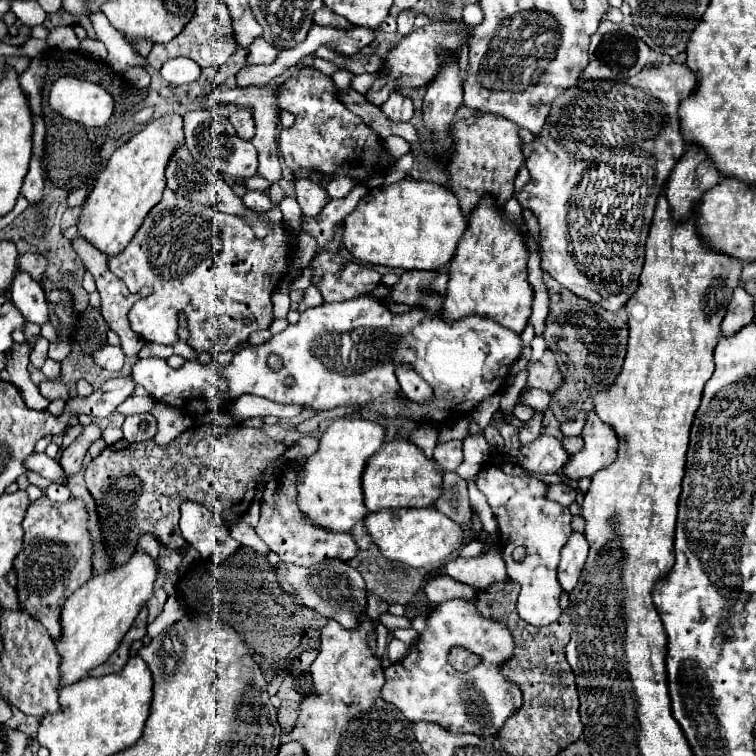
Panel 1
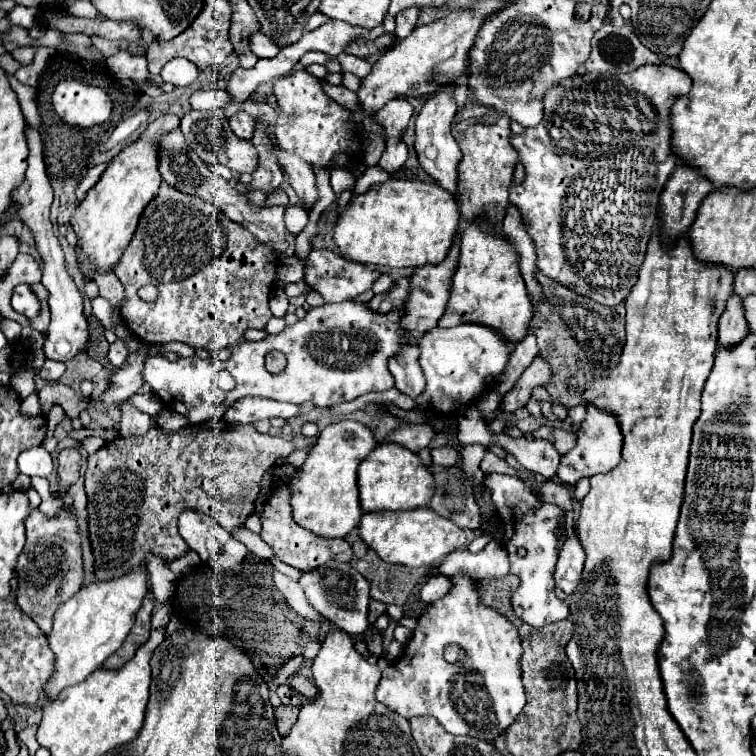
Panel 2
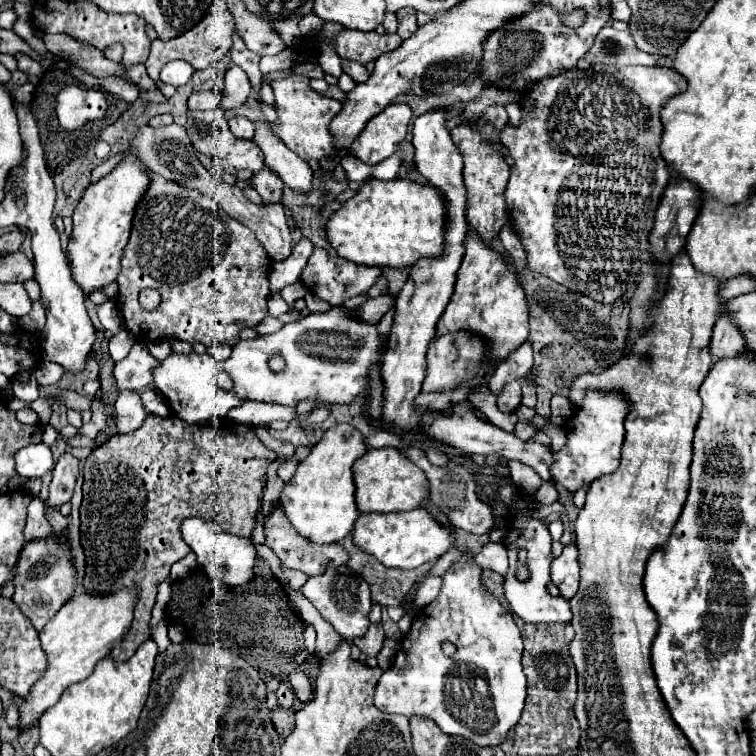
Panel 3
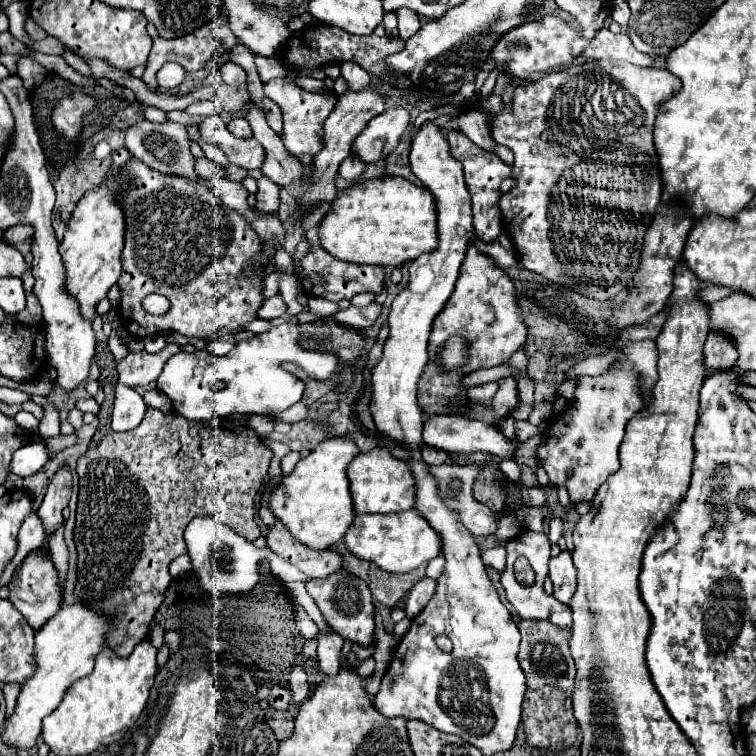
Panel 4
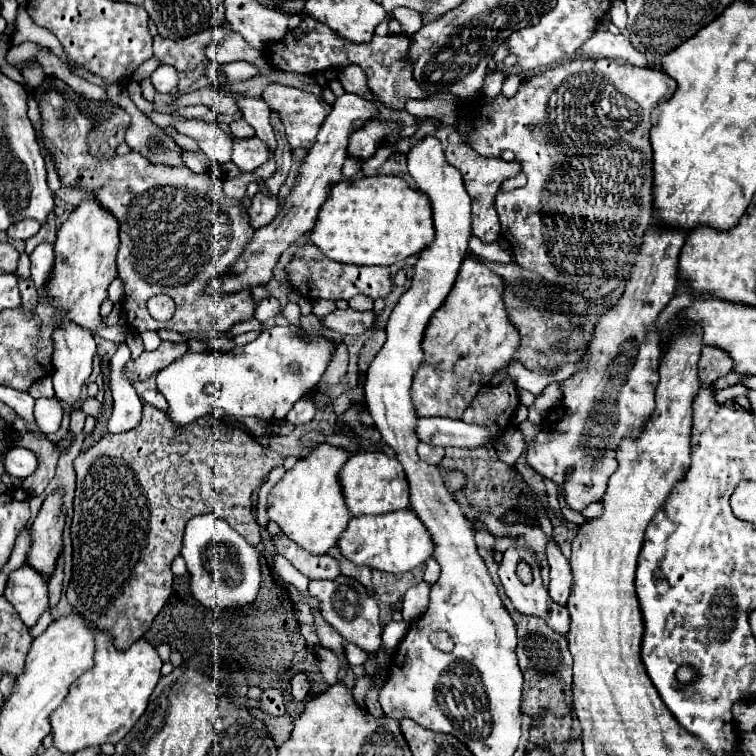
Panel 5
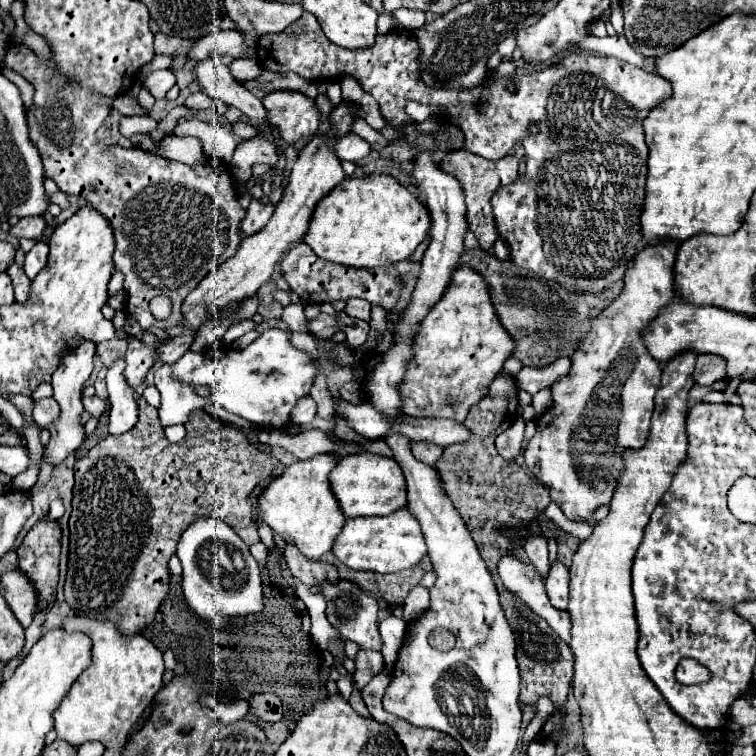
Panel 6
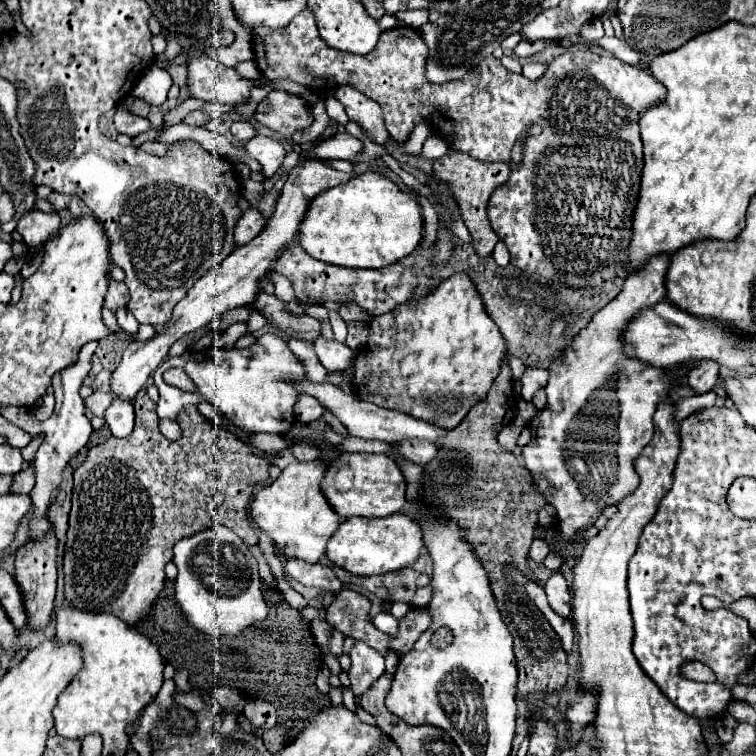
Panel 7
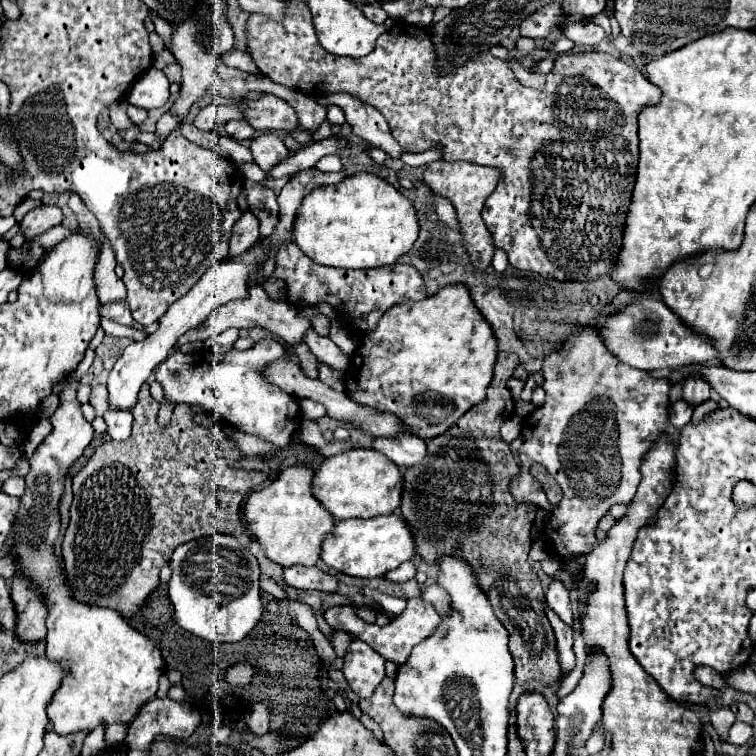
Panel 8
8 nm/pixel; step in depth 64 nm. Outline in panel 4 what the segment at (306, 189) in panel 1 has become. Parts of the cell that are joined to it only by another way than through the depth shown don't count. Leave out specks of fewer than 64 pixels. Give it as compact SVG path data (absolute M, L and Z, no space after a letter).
M252 108L246 116L254 130L254 138L264 146L266 150L266 160L262 164L262 174L274 180L280 186L290 186L294 182L304 180L304 166L302 162L286 152L280 136L266 124L264 112L260 108Z

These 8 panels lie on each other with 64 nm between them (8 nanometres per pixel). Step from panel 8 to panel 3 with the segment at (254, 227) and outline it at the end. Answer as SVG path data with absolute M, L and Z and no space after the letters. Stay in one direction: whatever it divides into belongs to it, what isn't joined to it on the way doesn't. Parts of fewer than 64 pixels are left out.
M264 166L260 172L256 172L250 178L250 186L262 196L262 200L266 204L274 204L274 202L280 202L284 182L280 180L280 176L276 176L276 172L272 172L268 166Z

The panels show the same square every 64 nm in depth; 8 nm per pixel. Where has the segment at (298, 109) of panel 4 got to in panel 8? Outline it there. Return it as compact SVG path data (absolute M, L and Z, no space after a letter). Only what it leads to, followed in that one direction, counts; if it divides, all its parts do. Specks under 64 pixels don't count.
M262 94L260 100L252 102L246 112L246 122L256 130L270 130L276 134L290 134L300 126L296 110L274 94Z

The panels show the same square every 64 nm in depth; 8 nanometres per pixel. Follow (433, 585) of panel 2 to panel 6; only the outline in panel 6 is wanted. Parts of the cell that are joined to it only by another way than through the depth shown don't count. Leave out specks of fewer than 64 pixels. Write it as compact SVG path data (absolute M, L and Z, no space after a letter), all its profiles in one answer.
M418 584L416 588L412 588L412 592L408 592L408 596L406 596L404 604L402 604L402 610L404 610L402 620L408 622L408 624L418 620L428 606L430 606L430 602L428 602L428 588Z

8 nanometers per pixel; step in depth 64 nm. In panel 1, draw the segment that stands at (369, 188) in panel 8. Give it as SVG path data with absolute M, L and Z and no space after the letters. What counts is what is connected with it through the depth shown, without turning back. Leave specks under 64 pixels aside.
M400 180L390 186L372 188L356 210L344 220L344 246L364 264L384 264L404 270L442 270L456 254L460 236L468 222L452 190L420 180Z

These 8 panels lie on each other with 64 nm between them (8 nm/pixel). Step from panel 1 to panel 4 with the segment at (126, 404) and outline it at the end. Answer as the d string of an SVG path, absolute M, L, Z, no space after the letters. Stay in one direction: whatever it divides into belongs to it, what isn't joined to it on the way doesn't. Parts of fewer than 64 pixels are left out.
M148 390L144 394L144 402L146 402L146 406L152 406L152 408L156 408L160 412L172 412L170 400L164 394L160 394L158 390Z

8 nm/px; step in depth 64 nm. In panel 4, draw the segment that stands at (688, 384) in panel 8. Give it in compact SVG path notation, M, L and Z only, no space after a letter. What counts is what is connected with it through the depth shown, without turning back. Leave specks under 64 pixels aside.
M710 332L704 346L704 358L708 374L732 368L736 364L736 344L732 344L732 340L720 332Z

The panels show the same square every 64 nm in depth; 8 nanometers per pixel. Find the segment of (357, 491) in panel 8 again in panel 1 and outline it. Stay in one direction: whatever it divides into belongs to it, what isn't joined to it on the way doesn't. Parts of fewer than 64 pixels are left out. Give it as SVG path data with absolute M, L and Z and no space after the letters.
M408 440L386 442L370 460L362 476L364 504L368 512L384 508L420 508L432 506L440 494L440 470L416 444Z

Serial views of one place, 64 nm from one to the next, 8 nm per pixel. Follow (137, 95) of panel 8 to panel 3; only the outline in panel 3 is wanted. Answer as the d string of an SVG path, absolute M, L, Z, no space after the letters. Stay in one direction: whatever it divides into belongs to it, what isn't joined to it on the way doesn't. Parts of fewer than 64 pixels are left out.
M172 60L168 64L164 64L162 72L160 72L160 80L164 84L172 84L172 86L184 86L192 80L194 76L194 68L186 62L186 60Z

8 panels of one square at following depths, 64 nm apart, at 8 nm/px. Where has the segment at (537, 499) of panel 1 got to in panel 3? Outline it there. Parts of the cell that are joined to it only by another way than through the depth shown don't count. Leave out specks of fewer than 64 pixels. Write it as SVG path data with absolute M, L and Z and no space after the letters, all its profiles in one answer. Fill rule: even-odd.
M498 478L498 490L496 496L500 502L506 502L506 506L512 510L512 522L510 522L510 532L504 538L504 544L508 548L508 558L510 558L510 570L504 576L504 588L506 588L506 600L512 608L512 612L522 618L524 622L532 622L532 624L554 624L554 622L570 622L572 620L572 612L570 612L570 604L564 598L554 598L548 592L548 584L550 584L550 564L554 560L552 556L552 538L550 538L550 530L548 530L548 522L544 518L536 518L536 516L526 516L530 514L532 506L530 502L526 504L526 498L518 492L518 488L514 486L512 480L506 478ZM524 548L528 550L528 558L526 558L526 566L528 566L528 580L520 582L516 580L516 570L518 570L518 550Z

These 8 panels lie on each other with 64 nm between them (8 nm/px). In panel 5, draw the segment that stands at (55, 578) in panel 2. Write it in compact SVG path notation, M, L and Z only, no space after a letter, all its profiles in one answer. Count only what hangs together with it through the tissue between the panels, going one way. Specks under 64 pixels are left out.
M28 564L10 574L4 598L16 608L28 628L32 628L38 618L50 610L48 580L44 580L36 568L28 568Z

